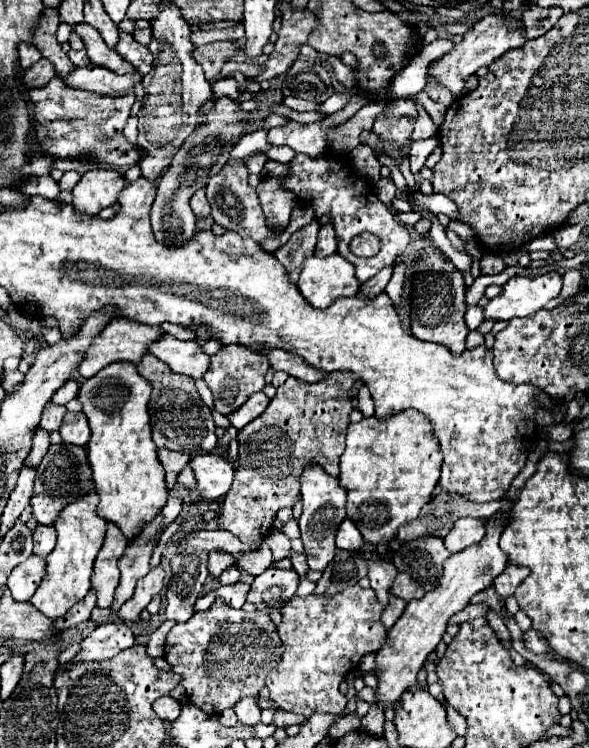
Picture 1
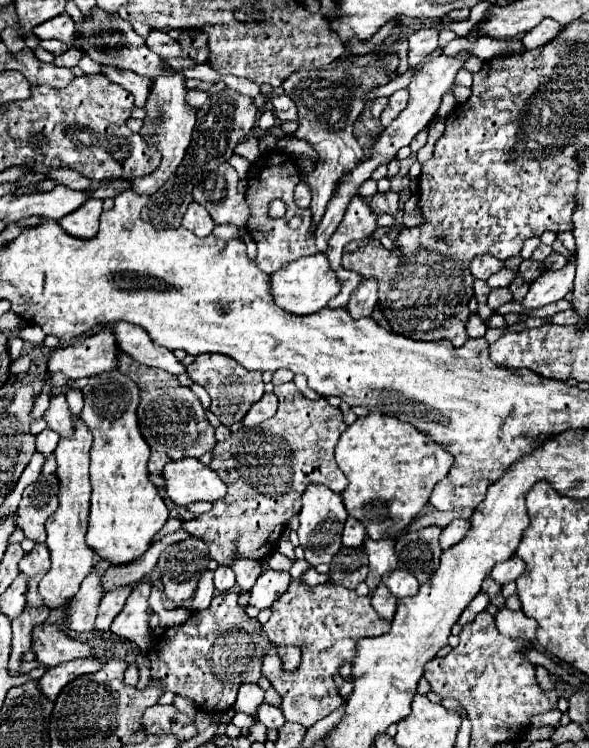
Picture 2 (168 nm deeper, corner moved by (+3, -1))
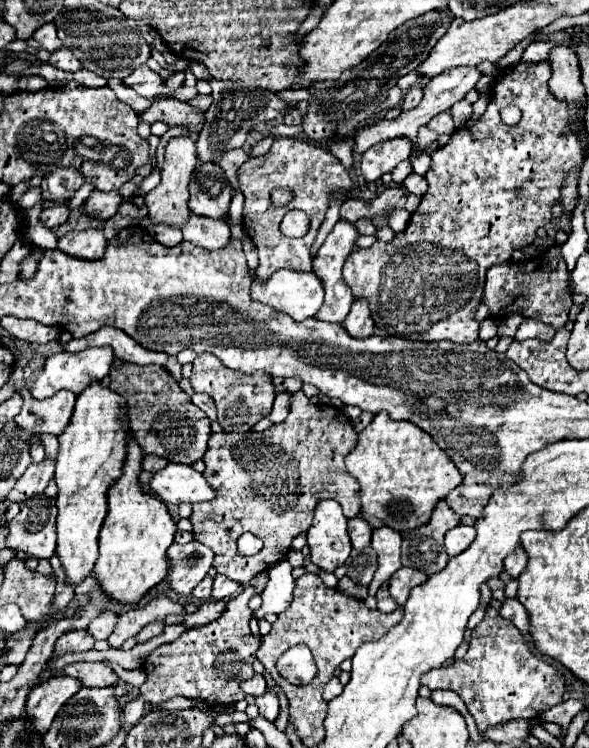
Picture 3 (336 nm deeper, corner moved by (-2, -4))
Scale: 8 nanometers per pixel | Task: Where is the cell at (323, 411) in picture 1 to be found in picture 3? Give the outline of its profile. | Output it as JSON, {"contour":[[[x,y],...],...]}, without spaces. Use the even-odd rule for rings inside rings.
{"contour":[[[303,392],[291,394],[291,412],[285,422],[271,426],[265,432],[247,432],[247,434],[211,434],[207,452],[203,454],[205,462],[205,480],[215,490],[215,498],[203,504],[193,504],[193,514],[189,516],[193,524],[195,540],[209,546],[215,554],[213,568],[239,582],[249,584],[253,576],[271,568],[275,562],[283,560],[291,548],[291,542],[299,534],[307,534],[315,506],[323,498],[331,498],[341,504],[347,518],[355,518],[361,510],[359,482],[351,478],[345,468],[345,456],[355,448],[357,434],[345,416],[343,410],[337,410],[327,404],[311,404]],[[243,532],[251,532],[263,540],[263,550],[255,556],[241,556],[237,550],[237,540]]]}

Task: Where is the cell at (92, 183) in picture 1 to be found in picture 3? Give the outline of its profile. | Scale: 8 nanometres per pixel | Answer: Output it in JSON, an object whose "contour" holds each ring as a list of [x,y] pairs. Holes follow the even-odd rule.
{"contour":[[[81,230],[75,234],[65,234],[57,244],[57,250],[81,260],[99,260],[103,258],[105,248],[107,240],[103,230]]]}

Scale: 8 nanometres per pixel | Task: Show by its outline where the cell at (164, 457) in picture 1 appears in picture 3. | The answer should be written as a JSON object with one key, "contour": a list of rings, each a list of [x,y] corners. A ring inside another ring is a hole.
{"contour":[[[149,454],[143,456],[143,460],[141,460],[141,468],[147,470],[147,472],[157,472],[157,470],[161,470],[165,466],[167,466],[167,460],[155,458],[155,456],[149,456]]]}

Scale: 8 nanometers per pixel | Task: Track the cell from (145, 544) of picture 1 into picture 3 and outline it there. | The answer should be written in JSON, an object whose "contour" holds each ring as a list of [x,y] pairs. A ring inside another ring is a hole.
{"contour":[[[103,612],[89,622],[87,634],[91,634],[95,640],[107,640],[109,634],[113,632],[113,628],[115,628],[115,622],[117,622],[117,614]]]}

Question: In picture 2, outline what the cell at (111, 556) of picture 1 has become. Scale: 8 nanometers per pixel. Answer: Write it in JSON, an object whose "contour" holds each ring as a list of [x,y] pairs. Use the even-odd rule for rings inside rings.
{"contour":[[[94,567],[82,581],[76,597],[70,601],[70,607],[68,607],[68,627],[70,629],[74,629],[74,631],[92,631],[94,629],[98,605],[104,597],[102,575],[104,573]]]}

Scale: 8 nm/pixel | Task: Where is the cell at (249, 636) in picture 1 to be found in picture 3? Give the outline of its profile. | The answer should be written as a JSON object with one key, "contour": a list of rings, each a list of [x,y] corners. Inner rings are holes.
{"contour":[[[247,586],[237,598],[227,602],[227,610],[223,612],[221,618],[205,626],[189,628],[175,642],[155,648],[143,662],[147,682],[139,688],[140,697],[124,706],[123,721],[135,726],[143,717],[145,702],[159,706],[161,702],[173,696],[203,700],[209,706],[227,706],[243,700],[245,694],[243,690],[239,690],[239,682],[251,676],[253,672],[251,664],[261,644],[261,638],[253,636],[249,630],[251,608],[247,606],[247,602],[253,594],[255,590]]]}

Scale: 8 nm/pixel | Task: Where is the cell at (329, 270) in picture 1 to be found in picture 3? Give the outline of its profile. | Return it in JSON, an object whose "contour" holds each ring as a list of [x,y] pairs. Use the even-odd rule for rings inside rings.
{"contour":[[[279,270],[267,280],[255,278],[251,284],[251,298],[289,314],[295,322],[303,322],[321,308],[323,284],[313,272]]]}

